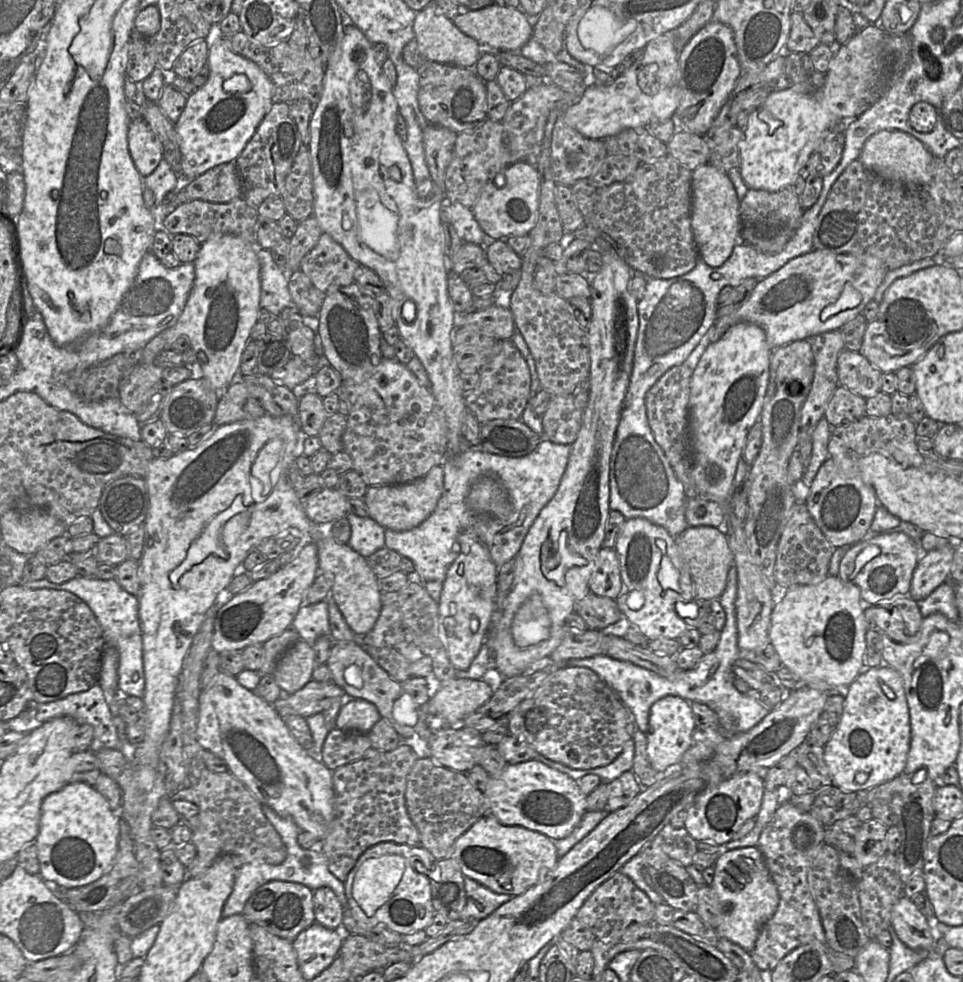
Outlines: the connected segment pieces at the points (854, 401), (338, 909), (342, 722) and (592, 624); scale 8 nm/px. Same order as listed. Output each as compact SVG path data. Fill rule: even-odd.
M839 385L829 400L824 418L831 427L855 422L866 415L866 399Z
M321 887L313 892L315 922L342 932L344 907L334 891L329 887Z
M346 699L337 717L337 729L369 733L381 719L377 707L364 699Z
M592 592L576 603L575 612L591 630L604 630L617 624L623 617L615 599L598 596Z

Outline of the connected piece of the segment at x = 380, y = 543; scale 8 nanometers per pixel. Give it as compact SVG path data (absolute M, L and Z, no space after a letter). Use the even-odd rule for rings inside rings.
M348 513L346 517L351 527L347 545L361 556L367 559L385 546L385 528L371 517L359 517L352 513Z

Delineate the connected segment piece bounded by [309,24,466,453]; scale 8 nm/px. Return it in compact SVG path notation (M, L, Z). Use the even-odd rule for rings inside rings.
M348 25L344 29L340 47L326 63L323 93L315 105L310 122L313 216L323 232L339 243L358 264L373 270L384 283L391 298L391 313L400 338L423 364L430 381L430 390L445 416L448 452L457 453L462 441L462 420L466 406L452 352L453 331L457 327L458 314L449 299L447 288L450 270L445 258L443 207L446 202L445 173L452 159L458 133L430 123L427 126L424 133L425 157L434 189L433 194L427 198L420 198L404 142L396 132L398 104L382 65L375 59L374 44L357 26ZM407 301L412 301L416 306L416 316L411 322L406 322L402 316L402 306Z

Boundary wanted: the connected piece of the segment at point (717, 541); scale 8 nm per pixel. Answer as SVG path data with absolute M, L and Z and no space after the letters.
M688 526L674 538L693 580L695 598L702 600L719 599L726 588L728 573L733 565L733 554L723 528Z

